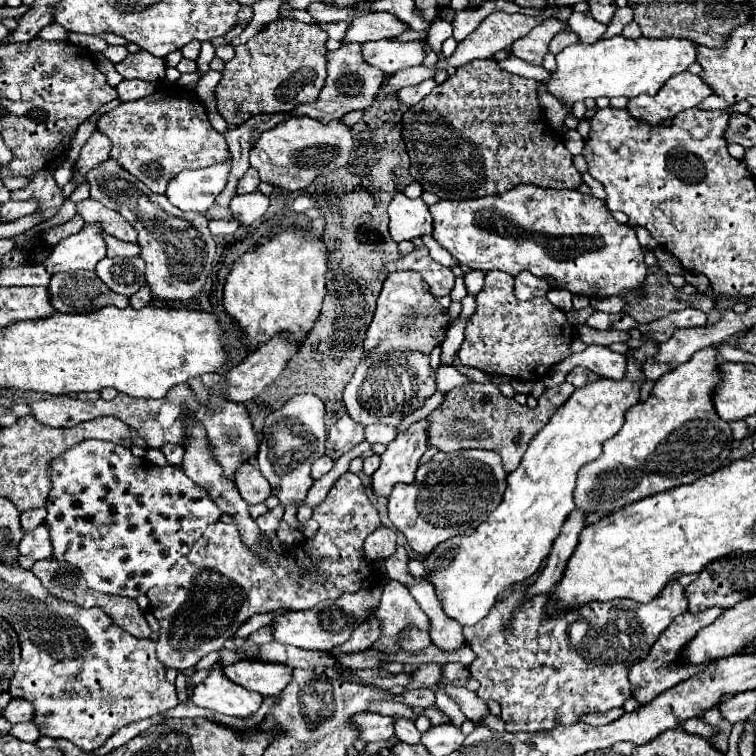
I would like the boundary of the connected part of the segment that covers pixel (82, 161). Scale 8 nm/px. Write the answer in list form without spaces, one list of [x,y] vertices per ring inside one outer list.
[[[101,133],[91,135],[91,139],[83,145],[77,163],[73,165],[73,173],[77,173],[77,177],[79,177],[79,179],[73,179],[75,185],[85,183],[87,171],[91,171],[93,167],[97,167],[99,163],[109,159],[109,151],[111,151],[109,145],[111,145],[111,141],[107,141],[107,137],[103,137]]]

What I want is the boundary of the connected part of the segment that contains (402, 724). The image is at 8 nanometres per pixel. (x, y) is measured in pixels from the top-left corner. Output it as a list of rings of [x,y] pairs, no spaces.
[[[395,717],[395,735],[399,737],[399,741],[409,743],[409,745],[419,743],[419,739],[421,739],[421,733],[417,731],[415,723],[409,719],[403,719],[403,717]]]

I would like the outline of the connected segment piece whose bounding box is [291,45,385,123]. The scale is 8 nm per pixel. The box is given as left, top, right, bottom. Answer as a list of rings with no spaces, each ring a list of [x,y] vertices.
[[[341,45],[337,51],[327,53],[327,81],[325,87],[319,93],[319,99],[315,105],[301,105],[291,115],[309,115],[323,123],[329,123],[333,119],[341,119],[349,111],[367,109],[375,97],[375,93],[381,89],[385,75],[379,73],[379,69],[371,69],[371,65],[363,65],[363,57],[359,57],[361,45]]]

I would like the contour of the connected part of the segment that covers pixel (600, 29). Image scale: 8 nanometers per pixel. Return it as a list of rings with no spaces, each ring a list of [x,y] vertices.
[[[573,11],[569,15],[569,19],[567,19],[567,25],[579,37],[579,41],[585,43],[585,45],[597,43],[603,37],[603,33],[607,31],[607,25],[599,25],[591,17],[591,13],[577,13],[577,11]]]

